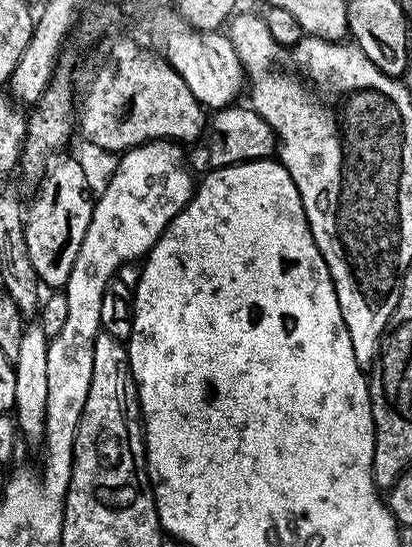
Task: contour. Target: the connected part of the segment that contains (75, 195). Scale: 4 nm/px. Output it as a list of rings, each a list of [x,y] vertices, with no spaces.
[[[66,159],[55,167],[53,164],[41,183],[42,188],[25,216],[28,254],[41,286],[62,289],[72,273],[72,265],[76,265],[80,245],[84,245],[84,233],[88,233],[95,200],[92,195],[90,199],[90,183],[86,180],[85,169],[74,159]]]

